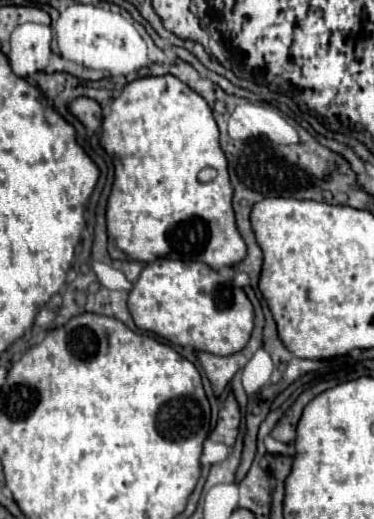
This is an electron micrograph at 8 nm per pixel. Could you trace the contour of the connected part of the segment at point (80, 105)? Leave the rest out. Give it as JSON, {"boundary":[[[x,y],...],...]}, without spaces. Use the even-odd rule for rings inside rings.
{"boundary":[[[83,97],[83,99],[71,101],[71,103],[69,103],[69,113],[71,113],[73,117],[77,117],[77,119],[85,125],[85,129],[95,131],[95,129],[101,127],[103,111],[101,111],[99,103],[95,103],[93,99]]]}

